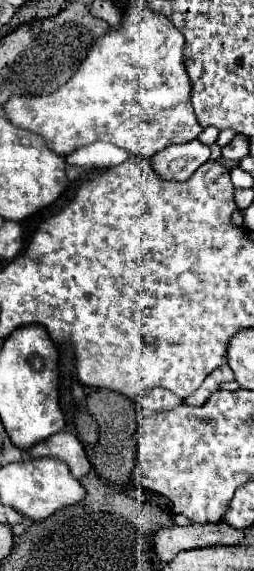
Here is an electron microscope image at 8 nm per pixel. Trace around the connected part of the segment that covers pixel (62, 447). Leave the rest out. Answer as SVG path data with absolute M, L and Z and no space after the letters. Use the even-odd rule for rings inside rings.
M57 432L53 436L49 436L47 440L37 442L35 446L31 446L27 450L27 454L31 458L43 458L43 456L59 458L69 466L69 470L75 478L83 478L91 470L91 464L83 452L81 442L71 432Z

